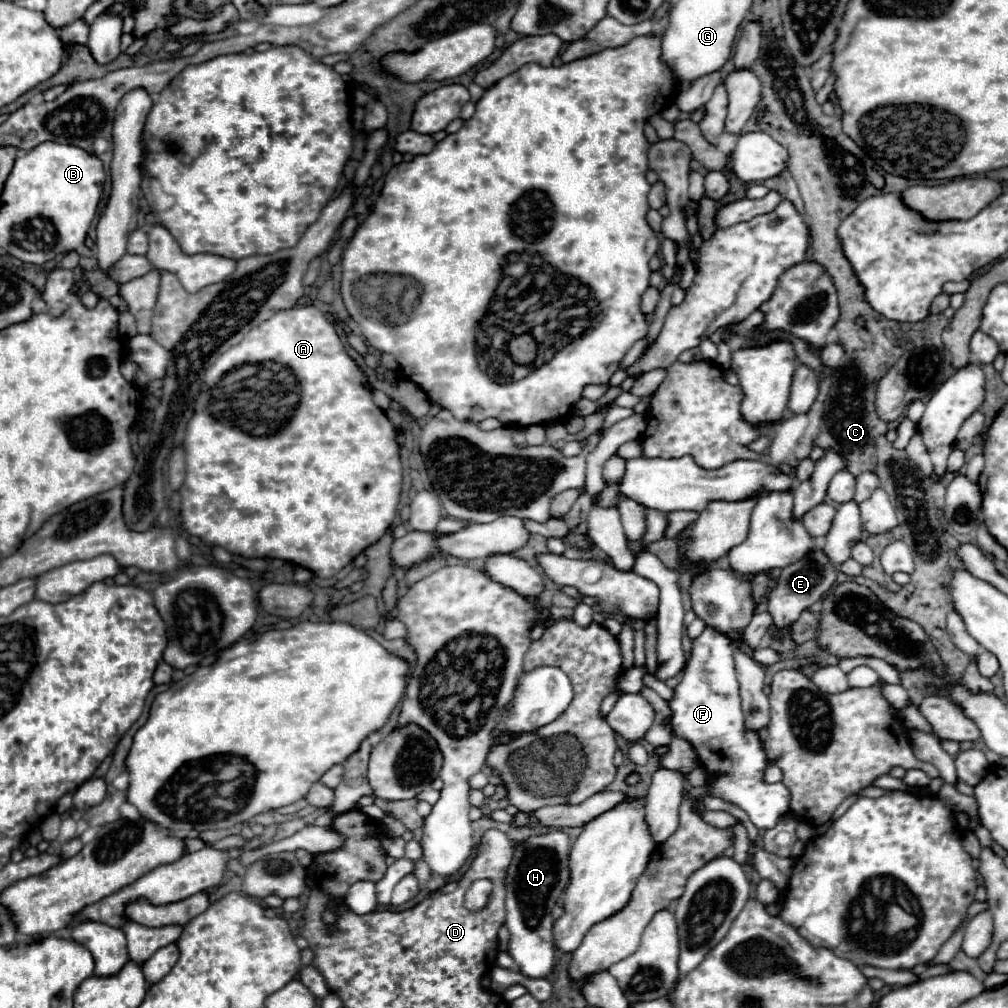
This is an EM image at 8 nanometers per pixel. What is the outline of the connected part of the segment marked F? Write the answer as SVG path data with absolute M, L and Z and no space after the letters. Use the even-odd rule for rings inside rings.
M713 628L693 640L691 658L685 666L681 682L673 688L673 698L667 702L671 716L667 718L673 732L687 740L699 756L701 766L711 774L709 796L721 798L743 812L759 830L773 828L779 818L789 812L789 790L783 782L767 784L763 770L767 766L765 746L755 730L745 728L741 712L739 682L733 666L733 642Z

